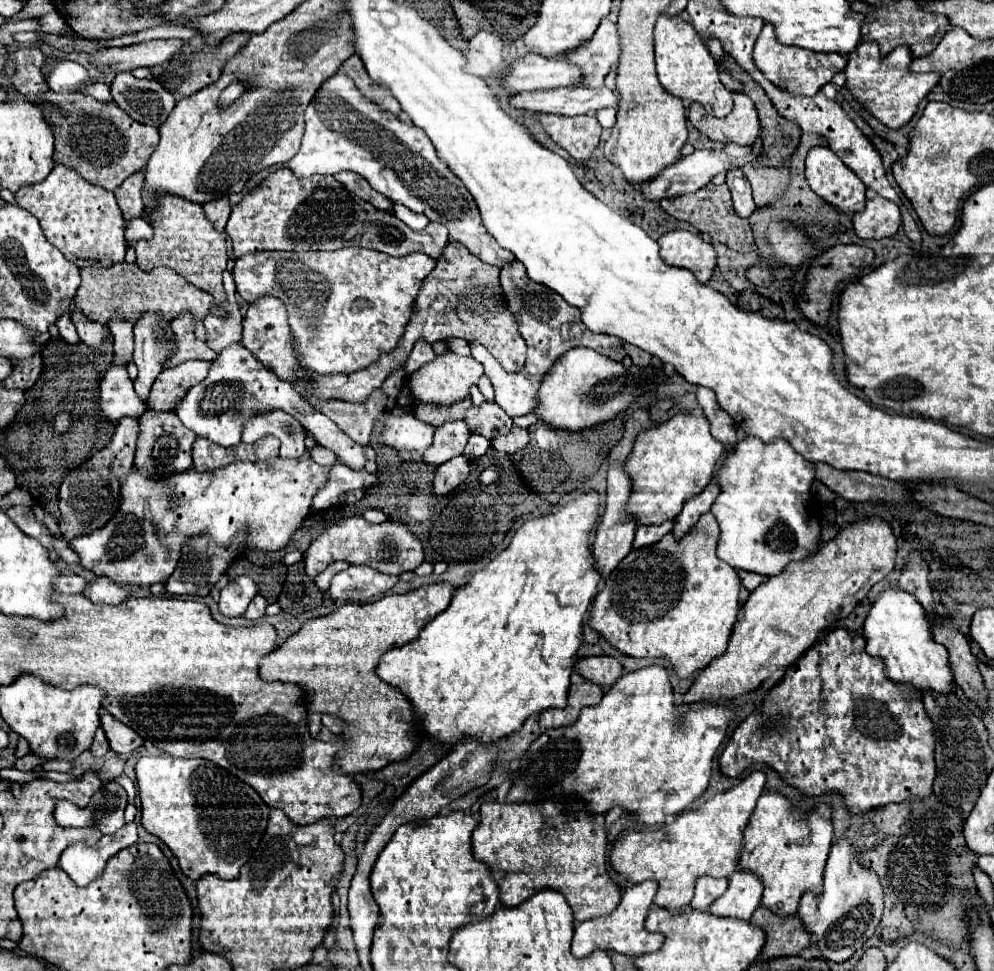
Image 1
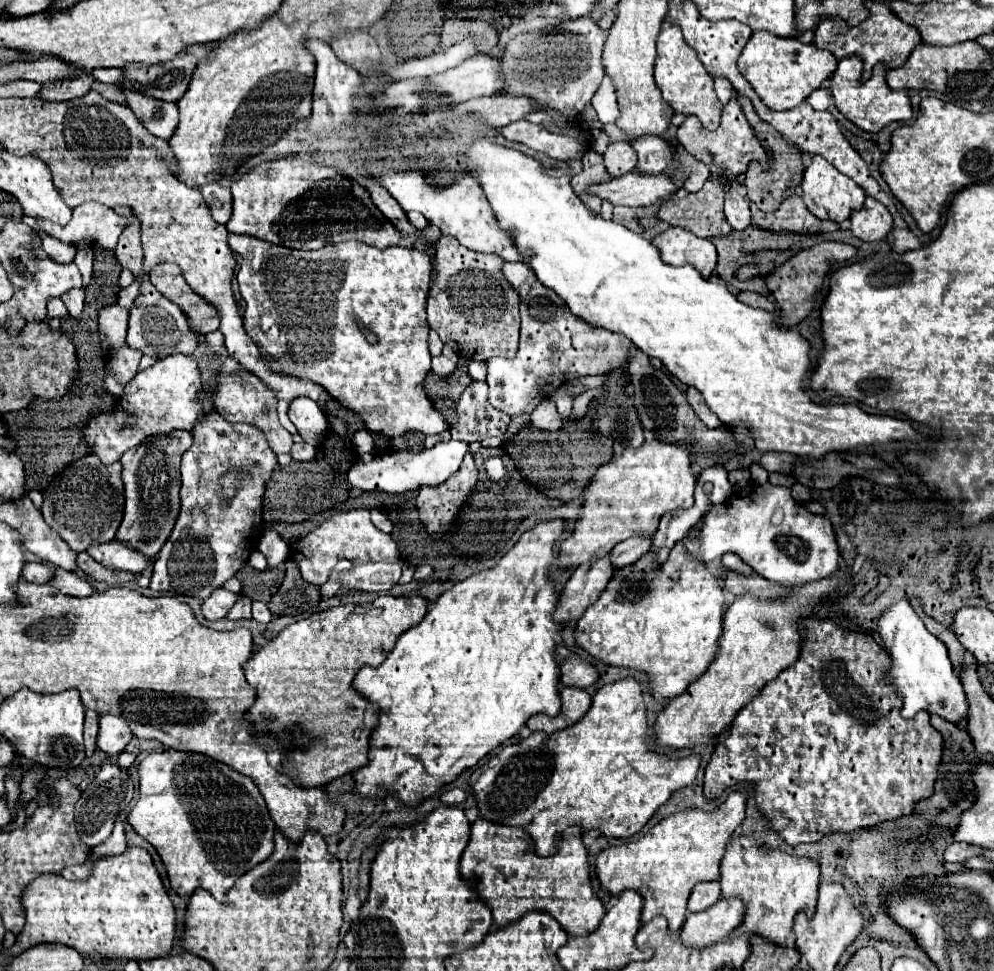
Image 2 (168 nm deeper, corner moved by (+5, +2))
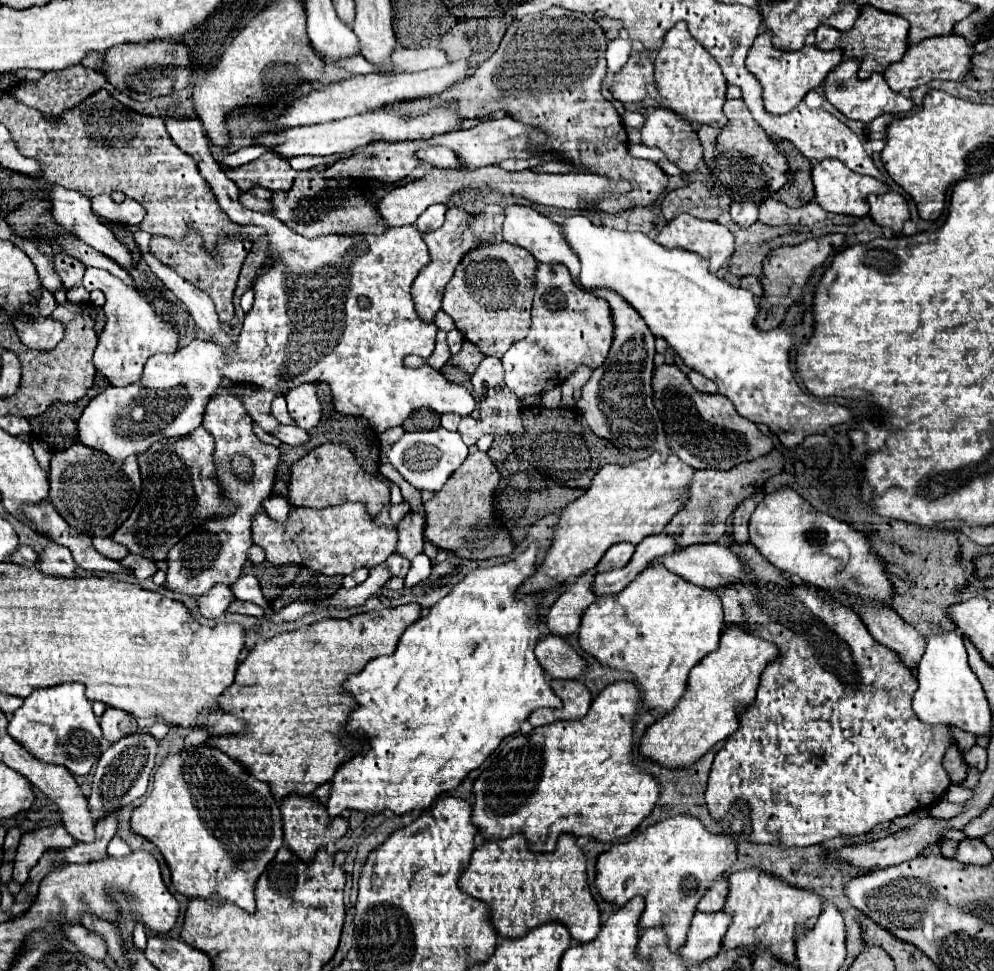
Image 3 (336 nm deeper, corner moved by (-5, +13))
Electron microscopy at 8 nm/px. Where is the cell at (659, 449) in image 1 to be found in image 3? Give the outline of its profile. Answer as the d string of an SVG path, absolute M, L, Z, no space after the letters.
M652 452L648 458L630 462L626 466L604 464L596 472L586 494L562 510L552 548L546 552L544 562L538 566L532 578L524 580L518 592L530 594L560 586L566 582L566 578L576 578L596 568L612 544L638 544L644 540L644 536L662 532L674 514L686 504L692 476L694 468L684 464L674 452L668 454L666 462L660 460L658 452Z

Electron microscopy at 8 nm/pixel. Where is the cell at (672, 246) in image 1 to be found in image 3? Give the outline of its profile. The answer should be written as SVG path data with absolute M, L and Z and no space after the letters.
M680 214L668 222L656 242L666 248L684 248L708 258L712 272L718 272L734 252L734 236L726 226L690 214Z

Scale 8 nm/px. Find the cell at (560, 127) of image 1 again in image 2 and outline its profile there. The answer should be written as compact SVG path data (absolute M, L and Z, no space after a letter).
M524 119L498 129L498 133L510 141L524 143L530 149L546 153L548 157L560 161L580 159L588 149L584 143L578 143L578 139L566 139L566 135L554 135L552 131L546 131L542 125L534 125Z

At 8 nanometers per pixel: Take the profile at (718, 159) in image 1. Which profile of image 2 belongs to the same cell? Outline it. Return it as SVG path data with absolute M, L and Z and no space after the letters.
M626 173L622 177L614 177L612 181L596 183L586 189L588 195L596 195L602 201L610 201L612 205L628 205L628 207L646 207L656 203L658 199L668 197L680 187L668 175L640 175Z

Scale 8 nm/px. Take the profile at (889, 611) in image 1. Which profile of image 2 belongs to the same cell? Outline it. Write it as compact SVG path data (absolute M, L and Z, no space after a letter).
M900 601L894 607L890 607L880 617L880 629L878 629L884 647L892 659L892 669L888 673L888 681L894 685L894 689L902 695L904 707L902 717L910 719L918 711L928 711L934 715L940 715L942 719L960 725L968 717L968 701L962 689L962 681L956 675L948 649L942 641L938 641L924 625L924 621L918 617L918 613L912 609L908 601Z

